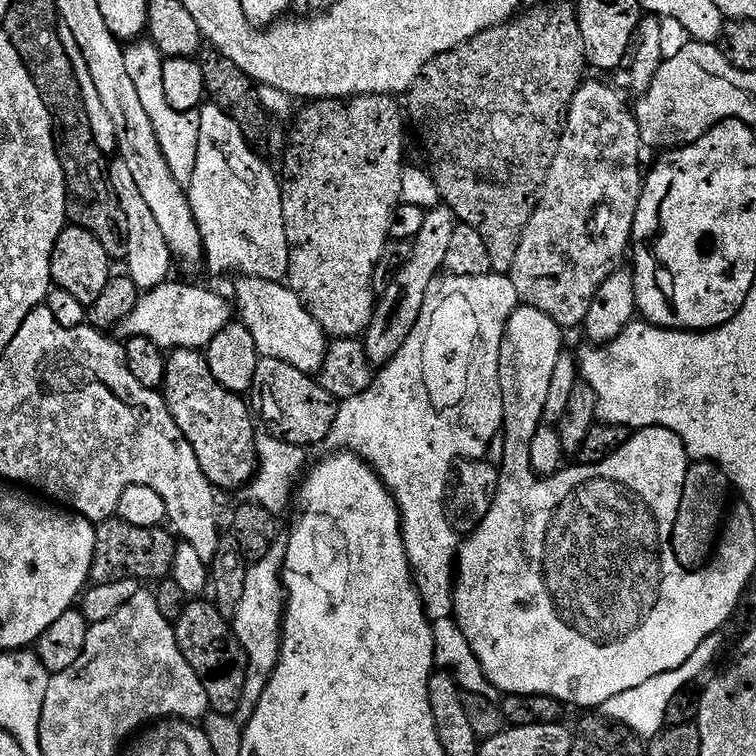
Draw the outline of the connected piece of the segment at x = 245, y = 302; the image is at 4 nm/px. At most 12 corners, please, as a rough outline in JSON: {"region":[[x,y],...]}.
{"region":[[241,275],[261,357],[319,373],[329,341],[284,282]]}

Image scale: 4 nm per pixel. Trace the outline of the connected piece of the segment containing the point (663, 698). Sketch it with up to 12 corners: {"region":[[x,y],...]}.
{"region":[[706,638],[678,670],[610,698],[602,712],[641,738],[657,736],[672,699],[716,660]]}

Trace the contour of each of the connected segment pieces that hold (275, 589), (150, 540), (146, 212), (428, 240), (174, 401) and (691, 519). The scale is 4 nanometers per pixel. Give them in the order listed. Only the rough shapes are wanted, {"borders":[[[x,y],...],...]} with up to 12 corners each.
{"borders":[[[284,544],[246,574],[234,617],[247,722],[280,661]],[[95,525],[92,584],[159,582],[178,540],[167,527]],[[126,162],[107,165],[126,214],[126,274],[151,290],[174,257]],[[427,209],[412,253],[379,293],[362,343],[389,364],[441,275],[457,223]],[[195,348],[171,349],[164,401],[202,474],[243,489],[258,463],[249,401]],[[689,463],[672,531],[681,566],[712,559],[726,520],[728,477]]]}

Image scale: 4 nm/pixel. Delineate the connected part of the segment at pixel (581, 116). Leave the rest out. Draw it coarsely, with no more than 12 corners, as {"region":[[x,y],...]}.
{"region":[[589,79],[510,278],[561,330],[632,242],[638,122]]}

